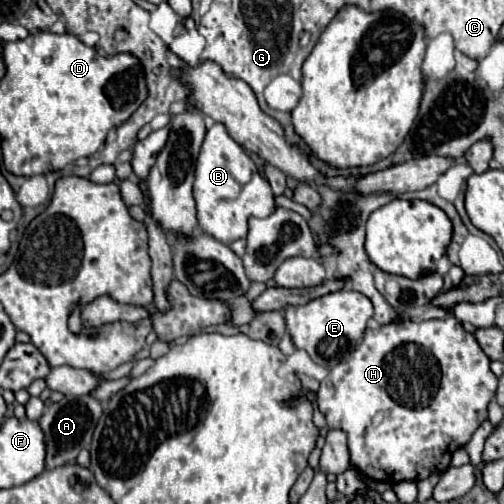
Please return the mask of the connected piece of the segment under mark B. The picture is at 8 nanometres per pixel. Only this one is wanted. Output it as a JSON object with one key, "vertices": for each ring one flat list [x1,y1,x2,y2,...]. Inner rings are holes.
{"vertices":[[218,122,206,130,206,138,196,160,194,200,200,228,222,244,246,238,246,222,250,216,266,218,276,210,274,194,268,180,260,176,246,150,226,132,224,124]]}

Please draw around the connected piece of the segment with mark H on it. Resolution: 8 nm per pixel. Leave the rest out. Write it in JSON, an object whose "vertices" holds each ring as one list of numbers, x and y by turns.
{"vertices":[[446,318,446,320,426,320,426,322,398,322,390,326,382,326,380,330,366,330,362,342,358,344,358,350,350,354,346,362,340,362,330,370,330,374,320,382,318,390,318,408,326,418,326,428,328,430,342,430,348,436,348,450,350,450,350,462,356,466,358,472,362,472,366,478,376,480,376,482,388,482,388,484,398,484,402,480,424,480,432,472,444,472,450,466,452,452,462,448,470,436,476,432,476,428,486,420,488,412,486,406,494,398,498,378,490,370,490,358,482,352,478,346,476,338,468,334,462,324,456,318]]}

